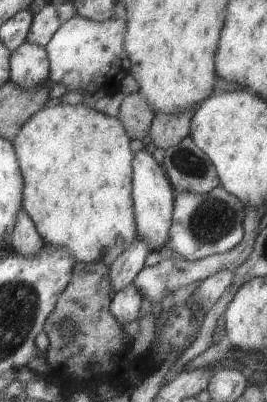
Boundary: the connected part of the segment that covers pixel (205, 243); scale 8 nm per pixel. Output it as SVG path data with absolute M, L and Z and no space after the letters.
M221 185L206 194L178 192L172 207L168 243L188 262L226 252L243 237L242 221L246 213L247 210L241 201L225 191Z

